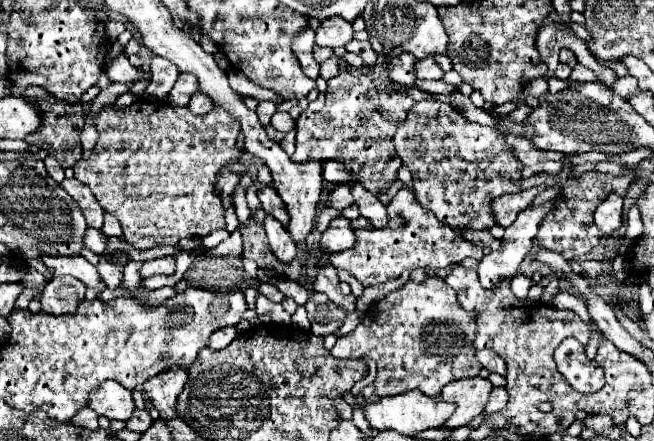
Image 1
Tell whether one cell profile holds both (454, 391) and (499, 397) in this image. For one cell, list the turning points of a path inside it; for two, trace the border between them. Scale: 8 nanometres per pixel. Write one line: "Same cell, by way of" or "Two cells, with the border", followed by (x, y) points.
Two cells, with the border (484, 413), (493, 387)

